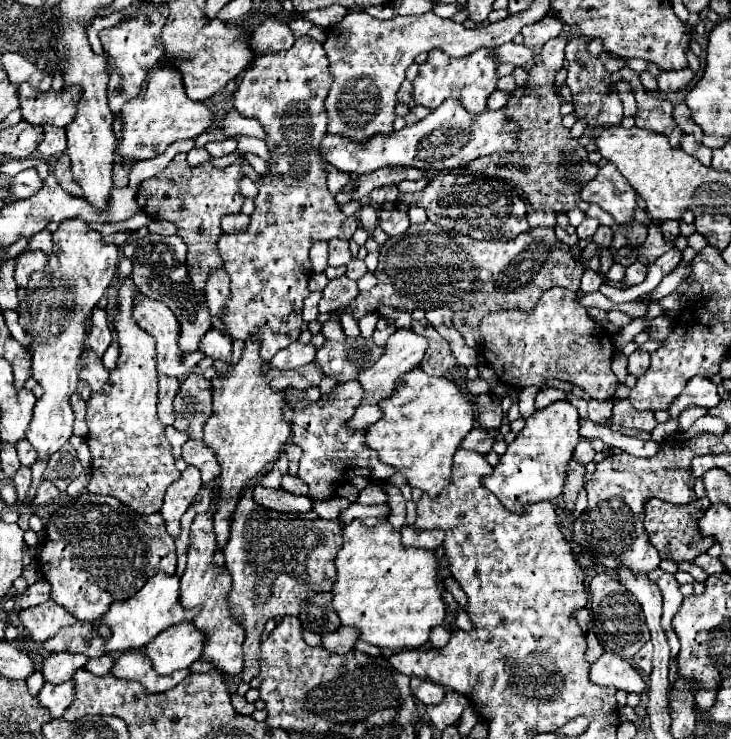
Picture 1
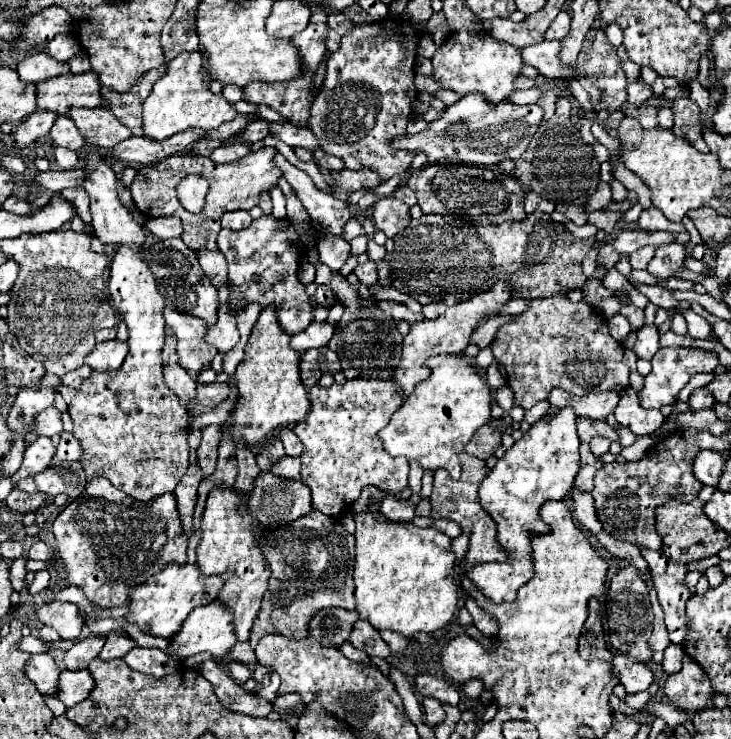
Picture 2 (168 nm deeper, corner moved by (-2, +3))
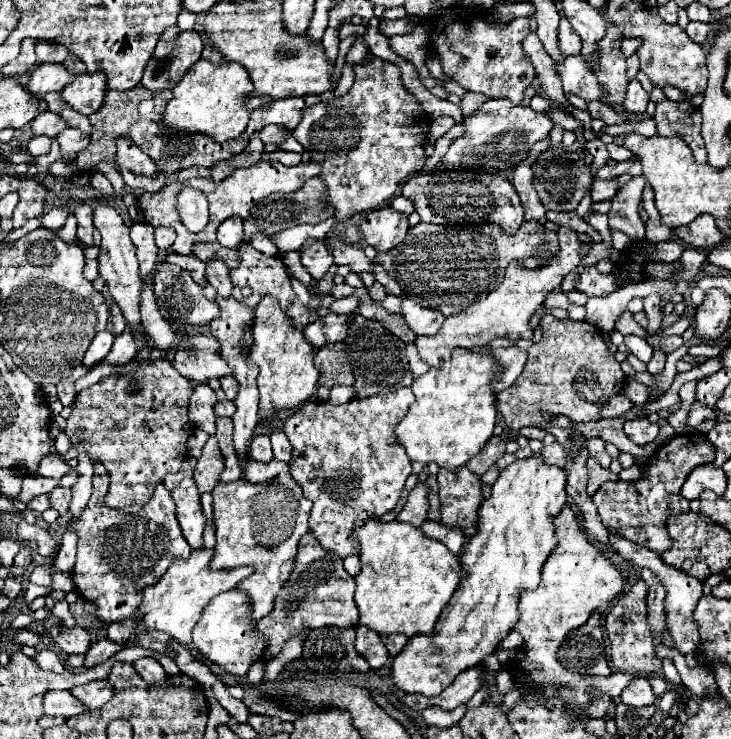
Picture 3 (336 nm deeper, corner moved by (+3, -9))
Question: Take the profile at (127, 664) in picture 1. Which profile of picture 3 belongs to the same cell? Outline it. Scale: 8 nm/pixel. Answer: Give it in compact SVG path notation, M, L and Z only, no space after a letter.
M140 658L138 662L134 662L134 668L136 668L136 672L138 672L148 684L166 680L164 668L162 668L160 662L156 662L154 658Z

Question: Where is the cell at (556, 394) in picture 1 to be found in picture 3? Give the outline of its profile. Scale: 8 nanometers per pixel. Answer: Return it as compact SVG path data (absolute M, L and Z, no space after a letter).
M620 392L618 396L612 396L612 398L610 398L608 406L602 408L600 416L602 416L602 418L614 418L614 416L620 416L620 414L628 412L632 406L634 406L632 400L630 400L624 392Z

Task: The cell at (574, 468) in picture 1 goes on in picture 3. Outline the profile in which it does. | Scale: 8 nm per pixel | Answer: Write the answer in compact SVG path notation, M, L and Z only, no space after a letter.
M588 458L588 474L590 474L590 482L588 482L588 492L590 494L594 494L604 482L618 480L618 474L614 474L608 468L602 468L596 458Z

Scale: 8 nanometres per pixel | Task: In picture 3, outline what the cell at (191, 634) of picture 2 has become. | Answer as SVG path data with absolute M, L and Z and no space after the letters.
M232 588L230 592L218 594L208 606L202 620L194 628L194 650L206 656L210 662L218 664L232 676L246 676L250 666L264 656L266 640L260 638L252 622L252 600L246 592Z

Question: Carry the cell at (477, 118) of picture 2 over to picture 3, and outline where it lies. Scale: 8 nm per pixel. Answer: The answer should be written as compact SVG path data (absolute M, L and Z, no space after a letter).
M488 100L476 114L464 120L466 136L458 138L442 162L446 164L466 164L472 172L502 172L502 176L512 176L514 164L526 158L526 152L538 140L550 136L554 122L544 114L534 112L530 106L512 104L510 100Z

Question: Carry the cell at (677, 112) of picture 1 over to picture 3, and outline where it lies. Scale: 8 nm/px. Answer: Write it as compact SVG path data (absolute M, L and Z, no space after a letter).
M646 118L646 120L638 122L638 124L628 124L628 128L632 128L632 132L644 134L644 136L652 136L652 134L656 134L656 124L654 124L652 118L650 118L650 120Z

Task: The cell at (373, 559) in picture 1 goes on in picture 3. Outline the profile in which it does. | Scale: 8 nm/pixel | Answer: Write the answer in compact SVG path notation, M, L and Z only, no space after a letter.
M370 518L362 528L354 530L354 538L360 542L360 562L362 572L356 576L356 604L360 610L360 624L368 626L384 636L402 632L408 638L416 634L434 634L434 626L440 618L440 612L456 592L462 580L462 564L442 542L426 538L420 528L414 528L404 522L378 522Z

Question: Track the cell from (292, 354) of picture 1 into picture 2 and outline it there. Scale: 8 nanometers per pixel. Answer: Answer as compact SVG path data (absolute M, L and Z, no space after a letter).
M311 322L309 328L301 334L295 334L291 338L291 348L297 350L297 352L305 352L309 348L319 348L319 346L327 346L331 336L335 332L335 326L333 324L327 324L327 322Z

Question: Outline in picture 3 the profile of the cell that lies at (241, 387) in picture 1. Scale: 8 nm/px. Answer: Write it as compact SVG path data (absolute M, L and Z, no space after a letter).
M262 296L256 306L254 320L254 346L248 360L260 368L258 390L260 390L260 418L268 418L274 410L294 410L312 398L318 384L318 368L314 366L316 348L306 340L302 330L296 330L290 316L280 308L274 296Z

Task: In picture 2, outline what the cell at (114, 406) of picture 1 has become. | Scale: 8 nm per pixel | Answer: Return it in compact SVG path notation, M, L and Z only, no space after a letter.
M89 150L83 168L87 172L83 188L91 198L91 224L95 236L103 244L119 244L121 248L115 252L111 260L111 276L109 276L109 294L113 300L115 310L123 318L129 328L129 354L125 364L117 372L93 372L77 390L75 398L69 404L69 414L73 418L73 434L83 446L81 464L87 476L87 482L95 478L107 478L115 488L123 490L135 500L147 502L165 492L173 492L181 476L187 472L189 466L189 444L187 444L187 410L179 404L177 396L165 386L163 382L163 364L161 364L161 350L165 344L165 320L163 320L163 298L157 292L155 278L149 266L143 262L139 252L143 250L145 232L143 226L137 224L129 210L121 204L117 196L117 176L107 160L105 154L97 150Z

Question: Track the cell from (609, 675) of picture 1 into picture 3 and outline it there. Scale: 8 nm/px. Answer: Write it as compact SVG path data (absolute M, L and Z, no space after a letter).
M636 676L628 684L628 688L620 694L620 698L628 706L650 706L650 704L656 704L656 700L658 700L658 696L652 692L648 680L642 676Z

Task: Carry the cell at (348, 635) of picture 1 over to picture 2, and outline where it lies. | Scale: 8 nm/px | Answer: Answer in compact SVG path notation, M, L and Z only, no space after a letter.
M357 620L351 634L349 634L349 642L357 648L363 650L367 656L379 656L379 658L387 658L391 654L389 646L383 642L383 638L379 636L379 632L375 632L375 628L371 628L371 624L367 624L367 620Z

